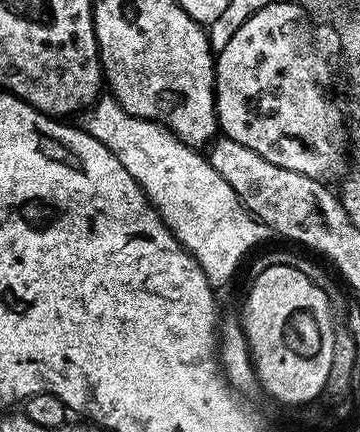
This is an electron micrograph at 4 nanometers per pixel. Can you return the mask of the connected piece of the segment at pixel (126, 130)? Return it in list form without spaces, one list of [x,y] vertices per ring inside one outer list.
[[[113,97],[99,98],[93,107],[85,112],[86,120],[80,123],[82,130],[87,131],[96,141],[107,147],[132,173],[132,177],[142,187],[142,192],[150,199],[150,204],[158,210],[158,214],[166,223],[166,228],[182,242],[182,248],[190,254],[204,269],[211,287],[221,289],[234,275],[234,270],[242,263],[242,258],[253,249],[257,243],[262,243],[272,235],[269,227],[251,215],[248,208],[239,201],[232,185],[212,169],[209,158],[201,150],[186,143],[161,122],[145,119],[139,115],[128,113],[124,105]]]

